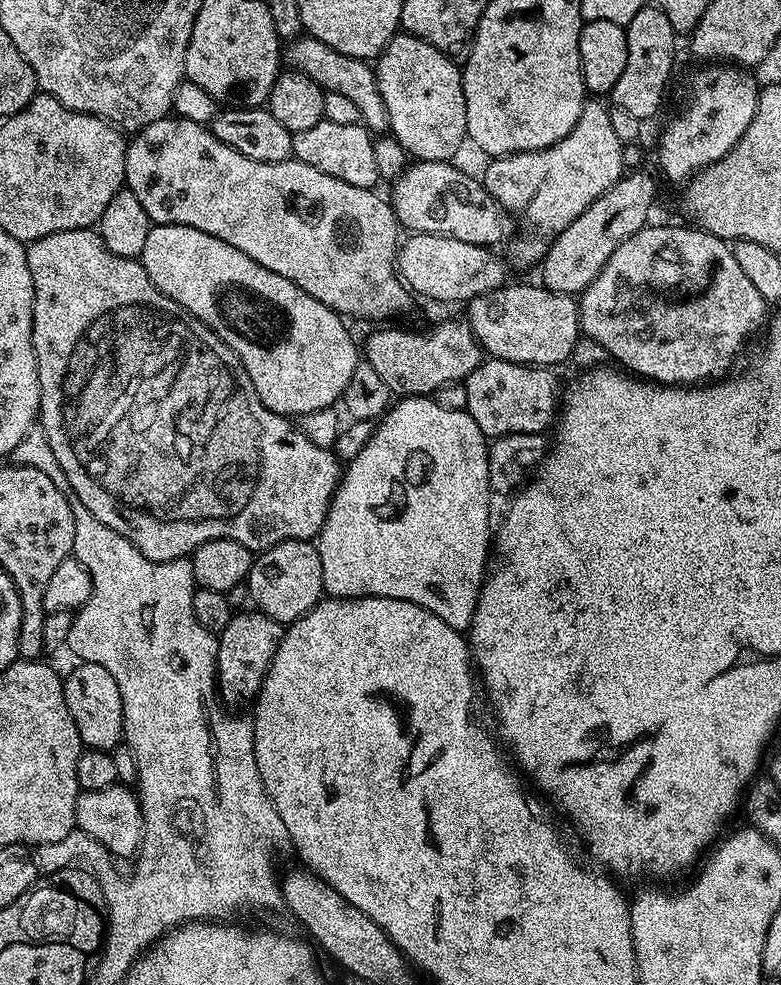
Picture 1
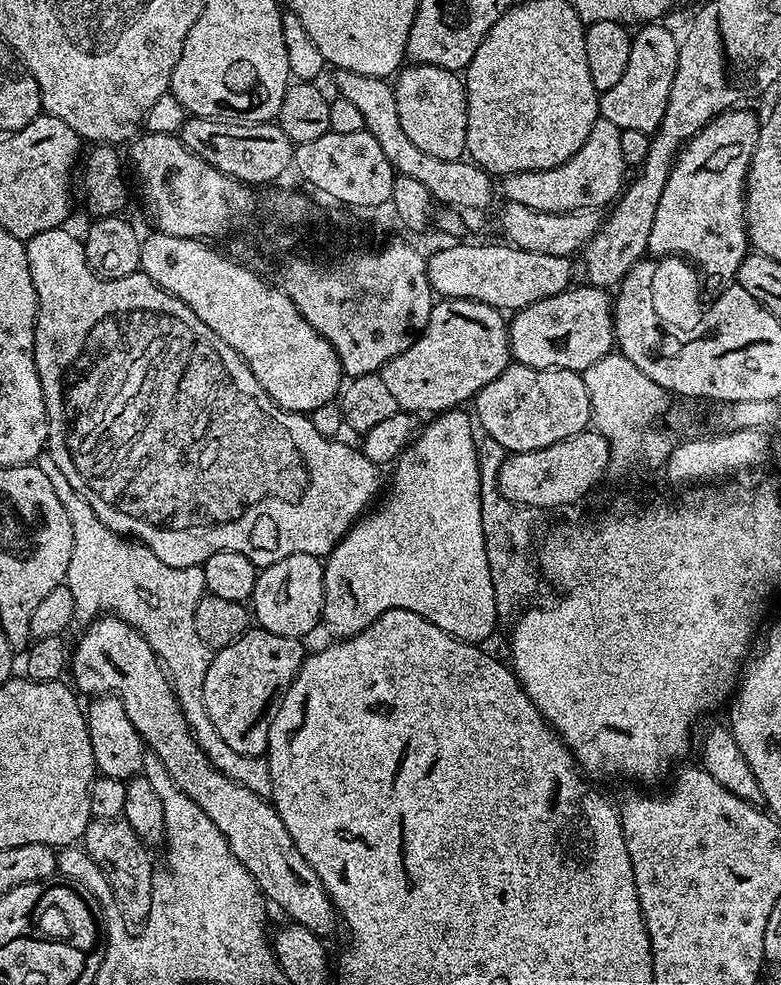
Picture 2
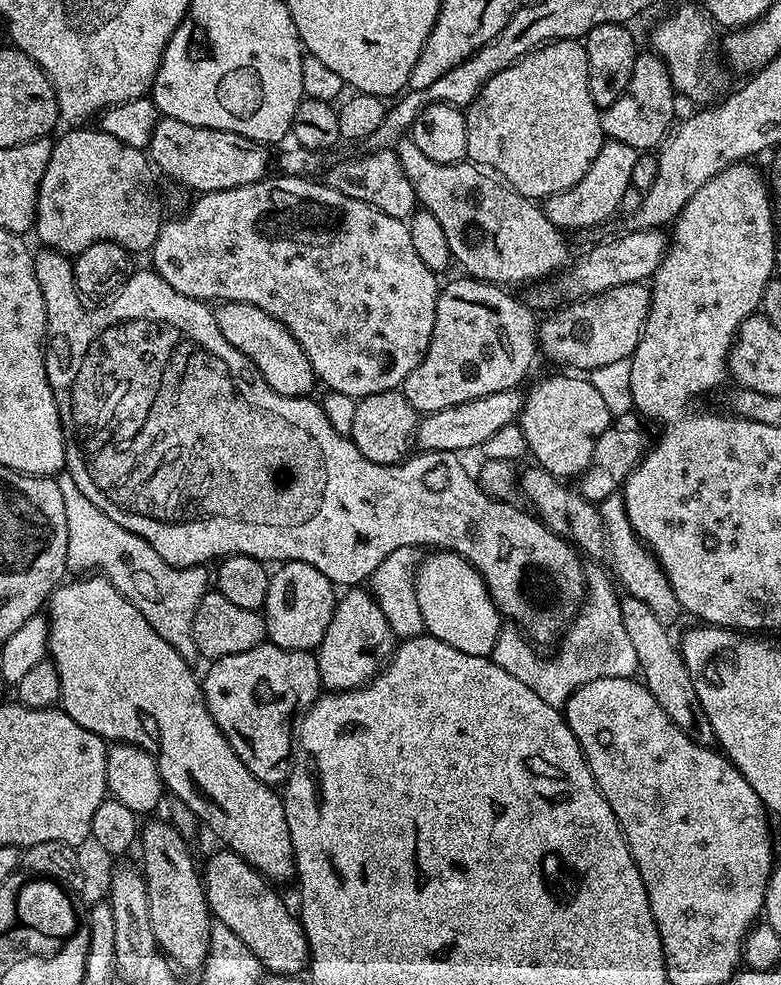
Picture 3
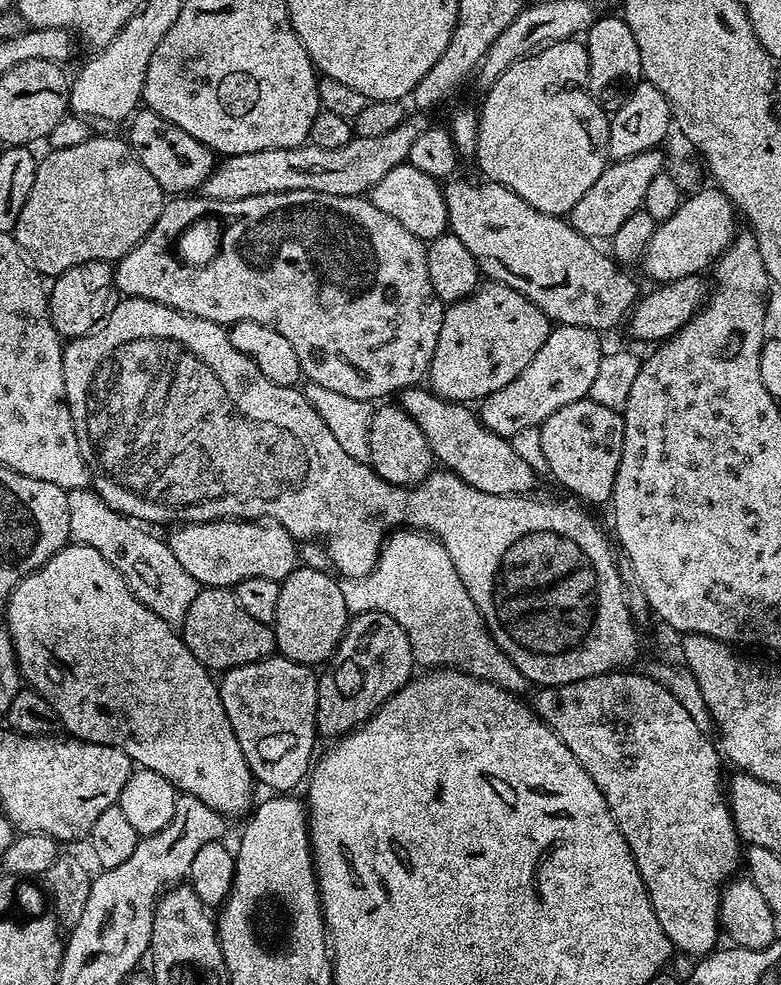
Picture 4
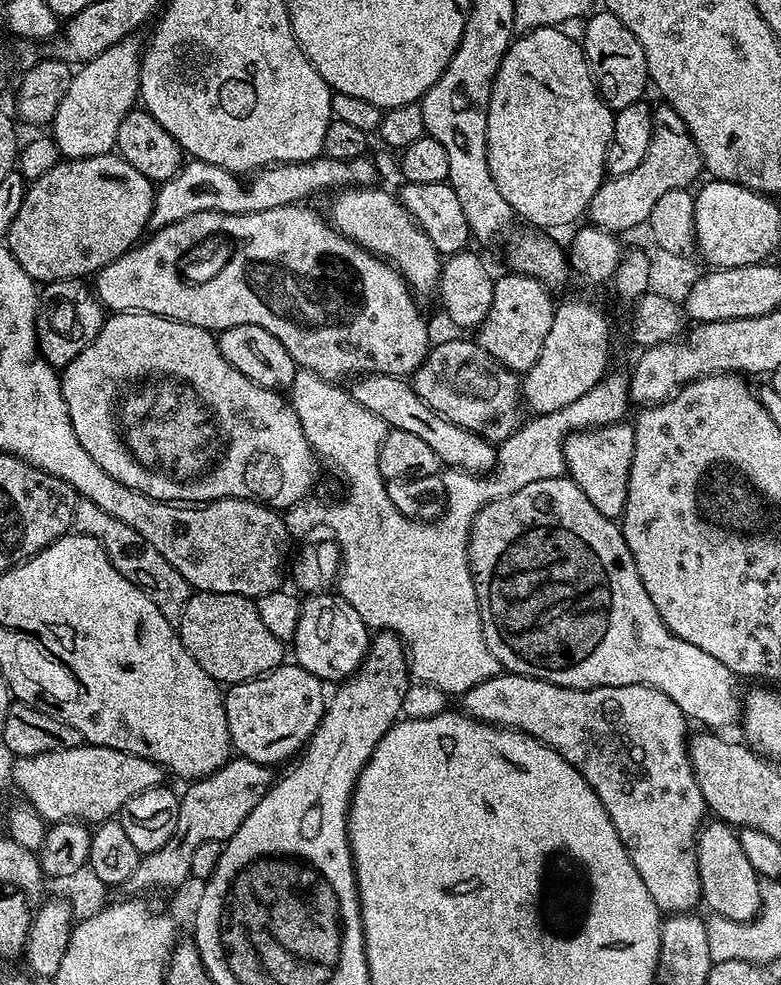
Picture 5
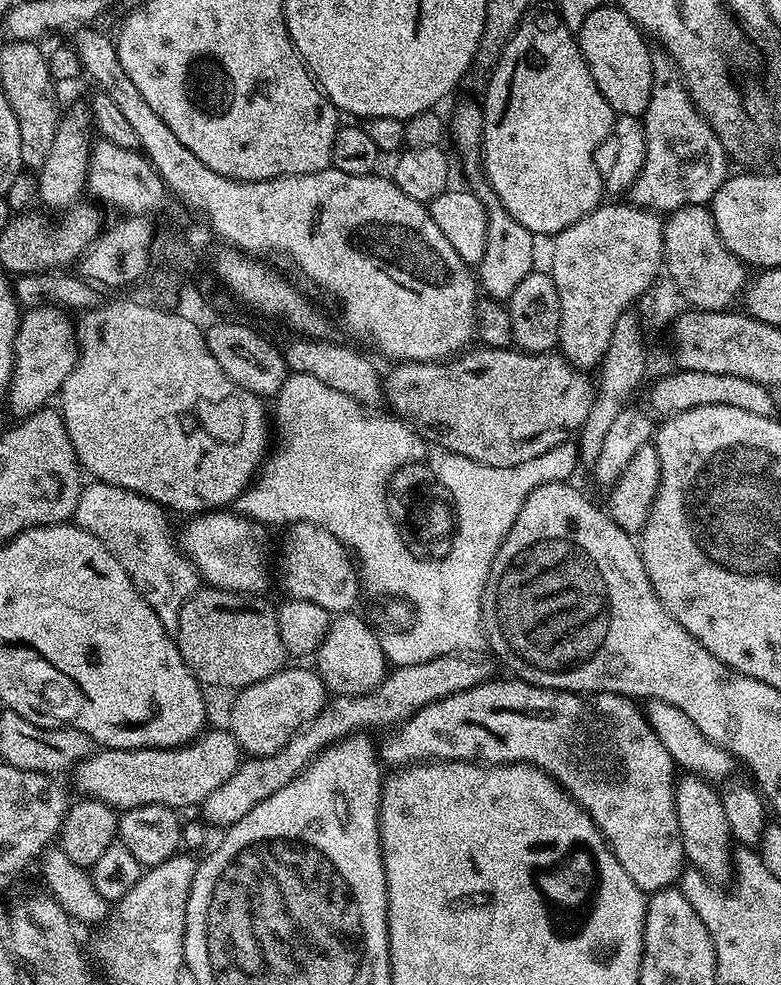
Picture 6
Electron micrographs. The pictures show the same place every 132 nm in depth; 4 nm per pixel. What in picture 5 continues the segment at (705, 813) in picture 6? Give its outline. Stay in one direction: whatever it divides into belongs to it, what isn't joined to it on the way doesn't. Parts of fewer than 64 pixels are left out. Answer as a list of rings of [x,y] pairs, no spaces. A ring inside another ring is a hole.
[[[717,819],[705,823],[696,838],[696,857],[700,875],[700,894],[703,903],[708,903],[709,913],[739,924],[752,920],[759,914],[762,878],[746,859],[742,842],[733,825]]]

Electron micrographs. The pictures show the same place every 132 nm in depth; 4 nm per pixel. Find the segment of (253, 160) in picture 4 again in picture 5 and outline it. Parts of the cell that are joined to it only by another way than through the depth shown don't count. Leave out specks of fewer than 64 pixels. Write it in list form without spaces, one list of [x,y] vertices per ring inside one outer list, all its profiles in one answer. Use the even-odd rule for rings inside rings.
[[[367,155],[359,156],[353,160],[330,160],[327,158],[317,158],[306,162],[294,162],[293,164],[273,164],[260,169],[251,177],[249,184],[243,184],[241,177],[235,172],[226,170],[222,166],[214,166],[210,162],[189,159],[179,174],[174,178],[163,181],[156,188],[156,197],[152,207],[152,217],[148,223],[149,229],[165,228],[190,214],[202,214],[203,212],[221,212],[222,214],[250,214],[251,212],[261,212],[262,210],[274,210],[278,206],[287,204],[298,204],[307,201],[307,196],[312,196],[315,192],[328,192],[333,190],[347,190],[349,188],[367,188],[375,185],[376,164],[368,160]]]

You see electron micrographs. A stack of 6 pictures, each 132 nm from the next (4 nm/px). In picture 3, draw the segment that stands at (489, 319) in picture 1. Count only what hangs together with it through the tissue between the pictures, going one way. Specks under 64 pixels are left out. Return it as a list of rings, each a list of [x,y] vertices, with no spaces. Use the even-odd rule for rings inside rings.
[[[647,283],[623,284],[557,307],[539,321],[538,348],[556,364],[569,364],[572,370],[601,368],[609,362],[627,360],[638,346],[644,323],[652,308],[652,289]]]

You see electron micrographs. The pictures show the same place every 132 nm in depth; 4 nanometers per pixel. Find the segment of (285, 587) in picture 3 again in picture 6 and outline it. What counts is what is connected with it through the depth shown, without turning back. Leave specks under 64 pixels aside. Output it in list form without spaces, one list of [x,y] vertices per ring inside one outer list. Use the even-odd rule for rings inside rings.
[[[337,615],[328,627],[326,638],[314,657],[314,670],[332,696],[353,696],[372,692],[390,671],[377,629],[372,629],[362,617],[356,615]]]

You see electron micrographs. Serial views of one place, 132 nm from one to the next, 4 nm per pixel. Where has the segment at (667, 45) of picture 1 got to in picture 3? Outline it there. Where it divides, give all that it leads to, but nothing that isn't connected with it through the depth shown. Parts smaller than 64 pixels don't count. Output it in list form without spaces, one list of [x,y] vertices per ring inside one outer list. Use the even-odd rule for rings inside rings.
[[[651,50],[641,51],[634,62],[634,74],[630,74],[630,86],[626,86],[622,98],[618,98],[614,106],[600,113],[605,137],[626,142],[626,146],[634,146],[637,150],[655,149],[663,142],[668,129],[677,119],[676,100],[678,93],[672,85],[664,59]]]

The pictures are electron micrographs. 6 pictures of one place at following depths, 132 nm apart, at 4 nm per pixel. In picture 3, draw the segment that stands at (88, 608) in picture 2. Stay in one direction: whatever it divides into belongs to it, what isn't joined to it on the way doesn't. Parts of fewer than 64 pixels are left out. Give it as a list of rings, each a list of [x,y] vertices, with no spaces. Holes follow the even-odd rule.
[[[68,471],[59,473],[55,479],[66,506],[66,554],[69,569],[76,574],[88,574],[95,570],[107,578],[139,610],[142,618],[154,626],[158,635],[166,638],[166,642],[170,642],[170,646],[182,654],[184,660],[195,661],[198,653],[194,646],[192,623],[198,602],[210,588],[209,569],[204,566],[170,566],[158,558],[158,550],[151,548],[141,536],[118,526],[114,518],[106,518],[106,514],[102,514],[102,510],[98,510],[98,506],[94,506],[94,502],[90,502],[82,490],[78,490]]]

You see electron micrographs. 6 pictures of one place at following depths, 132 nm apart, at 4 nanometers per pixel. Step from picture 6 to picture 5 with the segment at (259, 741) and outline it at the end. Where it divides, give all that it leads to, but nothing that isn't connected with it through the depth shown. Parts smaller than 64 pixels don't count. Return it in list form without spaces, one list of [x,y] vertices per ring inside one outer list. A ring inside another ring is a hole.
[[[285,662],[265,676],[231,685],[224,692],[224,705],[233,749],[243,759],[259,764],[277,766],[283,760],[291,761],[320,725],[326,703],[324,688],[318,677],[295,662]]]

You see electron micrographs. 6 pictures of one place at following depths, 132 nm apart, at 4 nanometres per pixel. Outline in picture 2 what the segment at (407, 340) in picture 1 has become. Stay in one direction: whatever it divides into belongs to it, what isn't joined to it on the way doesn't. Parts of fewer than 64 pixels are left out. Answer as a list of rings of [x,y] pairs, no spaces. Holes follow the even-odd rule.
[[[440,298],[432,305],[432,313],[426,322],[426,326],[421,330],[419,336],[416,337],[414,343],[402,354],[398,354],[394,358],[390,358],[390,362],[386,362],[380,367],[379,376],[382,378],[383,384],[390,389],[390,395],[394,397],[397,409],[413,414],[421,414],[420,412],[432,412],[428,414],[439,414],[455,409],[463,400],[471,401],[482,390],[482,386],[486,386],[486,382],[492,382],[494,378],[498,378],[498,374],[502,374],[502,370],[506,370],[508,365],[513,363],[512,347],[508,344],[508,325],[501,309],[491,308],[489,304],[483,304],[477,300],[449,300]]]

